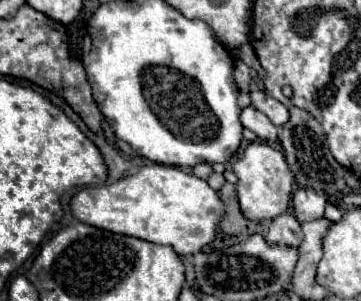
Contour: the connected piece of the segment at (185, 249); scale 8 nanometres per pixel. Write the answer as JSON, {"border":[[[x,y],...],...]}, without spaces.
{"border":[[[154,162],[142,166],[136,174],[126,176],[118,182],[104,184],[104,186],[86,186],[78,190],[78,194],[72,198],[70,204],[72,204],[72,214],[86,224],[92,224],[100,230],[148,240],[154,244],[168,244],[180,256],[198,254],[204,246],[212,244],[218,234],[218,224],[224,218],[224,202],[220,200],[218,192],[214,192],[208,186],[206,180],[190,172],[184,172],[176,166],[164,166],[164,164],[154,164]]]}

